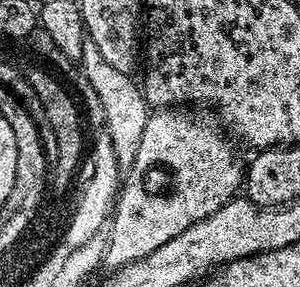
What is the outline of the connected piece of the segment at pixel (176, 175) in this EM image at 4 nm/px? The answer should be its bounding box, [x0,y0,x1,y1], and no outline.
[101,108,245,267]

